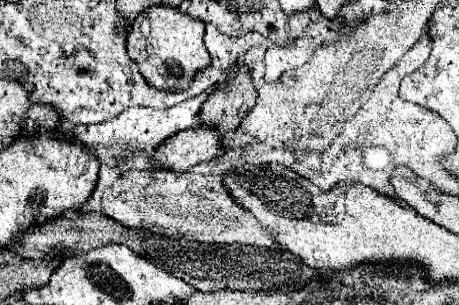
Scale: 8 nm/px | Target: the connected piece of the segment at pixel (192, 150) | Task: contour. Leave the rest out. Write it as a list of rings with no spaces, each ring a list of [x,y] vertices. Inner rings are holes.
[[[201,124],[191,130],[183,130],[171,138],[167,138],[155,152],[155,162],[175,170],[185,172],[187,168],[213,160],[225,154],[221,136],[209,124]]]

